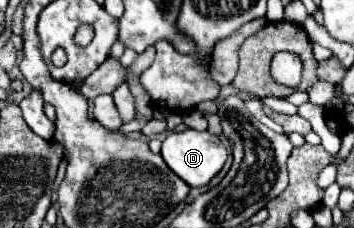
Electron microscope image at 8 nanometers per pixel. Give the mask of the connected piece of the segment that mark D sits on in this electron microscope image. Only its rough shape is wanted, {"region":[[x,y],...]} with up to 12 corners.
{"region":[[171,132],[167,166],[191,188],[209,184],[227,160],[219,136]]}

